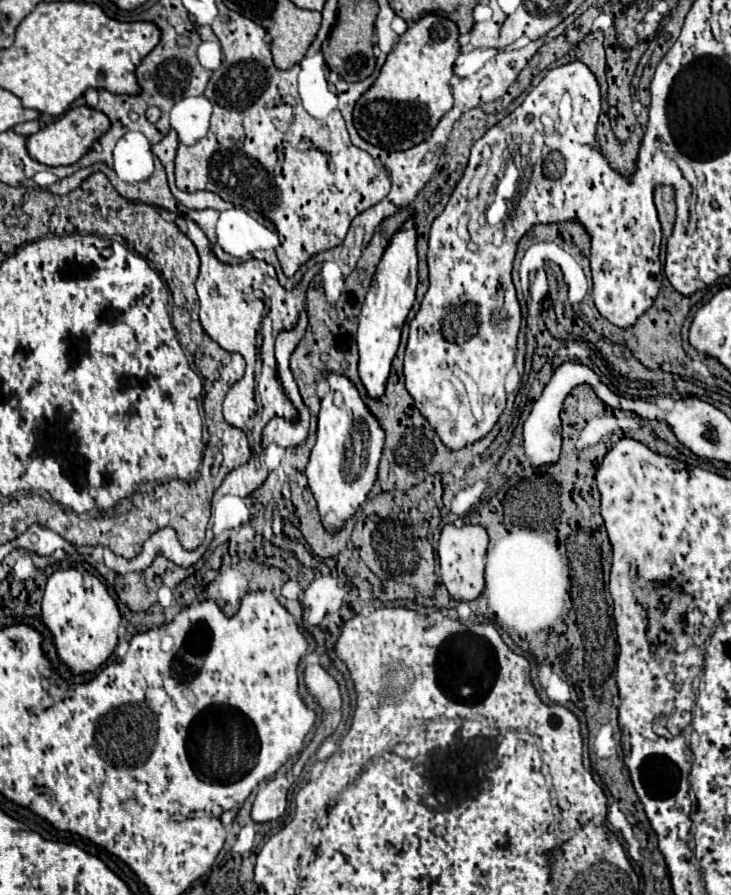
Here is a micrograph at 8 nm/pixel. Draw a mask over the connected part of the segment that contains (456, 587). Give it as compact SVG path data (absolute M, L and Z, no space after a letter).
M452 523L442 529L438 555L440 555L440 573L448 593L456 601L474 601L484 591L484 565L486 565L486 547L488 547L488 533L484 527Z

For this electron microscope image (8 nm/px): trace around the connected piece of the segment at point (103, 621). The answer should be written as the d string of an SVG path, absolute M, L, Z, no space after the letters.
M58 569L50 575L42 599L42 623L52 635L58 659L74 673L92 673L116 649L120 613L106 587L88 571Z

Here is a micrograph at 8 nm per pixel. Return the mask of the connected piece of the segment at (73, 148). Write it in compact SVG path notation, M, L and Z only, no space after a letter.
M76 107L64 113L58 121L46 125L42 131L34 133L28 137L28 153L32 159L38 163L44 163L48 167L58 167L58 165L72 165L78 159L82 159L90 149L92 143L98 141L106 131L110 129L110 119L90 107Z

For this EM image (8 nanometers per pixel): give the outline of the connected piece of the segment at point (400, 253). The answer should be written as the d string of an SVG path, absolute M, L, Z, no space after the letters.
M410 219L390 239L390 245L386 247L386 253L376 267L370 291L368 291L364 307L360 311L358 373L360 373L360 379L366 387L366 393L372 399L380 399L384 395L386 379L390 375L390 365L392 365L392 359L396 357L396 351L398 351L402 325L404 325L406 315L410 313L410 307L414 303L414 293L416 293L416 283L418 283L416 263L418 263L418 259L416 259L416 229L414 229L414 221Z

